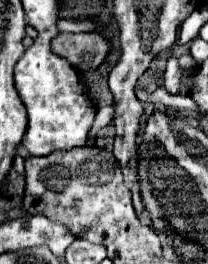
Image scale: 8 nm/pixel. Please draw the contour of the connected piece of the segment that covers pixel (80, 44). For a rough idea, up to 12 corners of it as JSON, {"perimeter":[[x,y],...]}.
{"perimeter":[[56,34],[54,54],[96,70],[108,42],[96,34]]}

